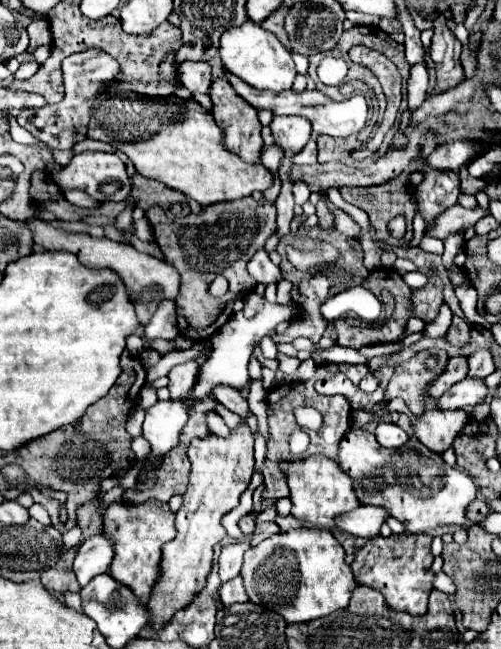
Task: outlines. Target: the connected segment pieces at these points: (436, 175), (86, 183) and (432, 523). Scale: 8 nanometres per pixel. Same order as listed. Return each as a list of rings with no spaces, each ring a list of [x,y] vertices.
[[[427,133],[427,141],[423,145],[423,155],[421,155],[421,171],[425,173],[425,179],[417,187],[417,193],[415,193],[419,213],[421,213],[421,217],[427,225],[433,223],[449,205],[455,205],[457,197],[461,193],[457,173],[453,173],[453,171],[435,171],[425,163],[427,155],[435,147],[437,147],[435,135]]]
[[[85,151],[77,153],[67,167],[53,173],[53,181],[65,189],[81,189],[87,195],[99,201],[125,201],[131,191],[131,181],[125,171],[125,163],[115,153],[101,153],[101,151]]]
[[[445,467],[445,479],[443,479],[443,489],[439,493],[435,493],[429,499],[419,499],[413,495],[413,491],[409,487],[401,487],[401,485],[389,485],[383,483],[383,489],[379,493],[375,493],[373,505],[377,505],[379,501],[383,501],[381,505],[387,509],[387,513],[395,519],[399,519],[401,523],[405,523],[405,533],[415,535],[415,533],[427,533],[431,529],[443,527],[443,525],[461,525],[461,527],[469,527],[471,523],[465,519],[465,507],[477,497],[477,487],[473,483],[473,479],[461,471],[461,469],[451,469]]]

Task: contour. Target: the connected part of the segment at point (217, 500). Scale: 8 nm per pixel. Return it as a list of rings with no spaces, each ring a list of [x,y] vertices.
[[[247,423],[231,429],[229,437],[217,437],[211,433],[205,439],[193,439],[187,455],[191,461],[191,477],[189,487],[183,493],[183,505],[175,519],[177,537],[163,545],[161,577],[157,579],[157,585],[153,585],[153,593],[149,597],[155,631],[163,629],[177,611],[185,609],[185,605],[189,605],[189,601],[205,589],[213,567],[213,545],[227,535],[221,527],[221,517],[239,505],[239,497],[247,489],[255,471],[253,433]]]

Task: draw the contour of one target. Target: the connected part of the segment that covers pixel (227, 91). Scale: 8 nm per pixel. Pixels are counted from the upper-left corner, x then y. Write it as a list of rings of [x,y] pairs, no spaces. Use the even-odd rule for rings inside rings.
[[[217,79],[211,85],[211,99],[213,99],[213,117],[217,121],[217,125],[221,125],[223,129],[223,145],[225,149],[229,149],[231,153],[237,153],[245,163],[259,163],[261,161],[261,149],[263,149],[263,137],[261,137],[261,123],[257,119],[257,111],[243,99],[237,97],[235,89],[225,81],[225,79]]]

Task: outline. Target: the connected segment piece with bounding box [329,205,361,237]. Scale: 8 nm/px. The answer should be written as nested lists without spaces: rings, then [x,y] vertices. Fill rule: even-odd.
[[[329,205],[329,209],[333,211],[333,215],[335,215],[335,229],[337,231],[341,231],[343,235],[351,235],[351,237],[359,237],[361,235],[361,229],[359,229],[359,225],[345,213],[345,211],[341,211],[341,209],[337,209],[337,207],[331,207]]]

